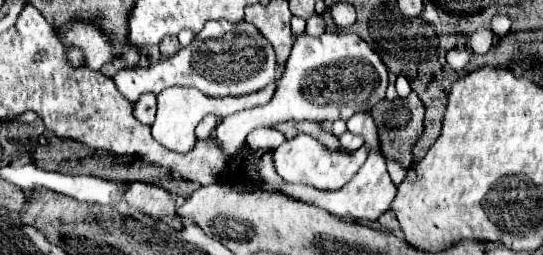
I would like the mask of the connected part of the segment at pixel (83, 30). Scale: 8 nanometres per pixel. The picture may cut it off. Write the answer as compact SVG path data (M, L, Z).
M72 22L58 30L64 46L78 46L86 54L86 66L100 70L102 64L114 60L110 38L92 22Z

